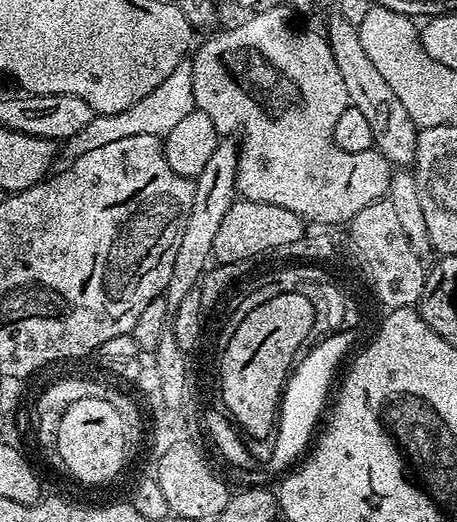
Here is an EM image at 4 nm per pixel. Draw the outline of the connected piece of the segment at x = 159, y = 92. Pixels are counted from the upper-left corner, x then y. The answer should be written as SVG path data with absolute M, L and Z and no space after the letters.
M186 58L182 62L178 62L178 66L174 66L174 71L167 76L166 82L162 82L162 86L150 90L150 94L146 94L146 98L142 98L142 102L134 102L134 106L130 106L118 114L93 115L91 122L83 130L78 130L78 134L63 141L63 155L65 152L68 155L67 159L74 161L82 158L82 154L86 154L90 150L98 150L110 142L119 142L121 138L131 138L134 134L166 137L170 134L170 130L174 130L174 125L180 119L186 118L186 114L190 114L195 108L192 61Z

